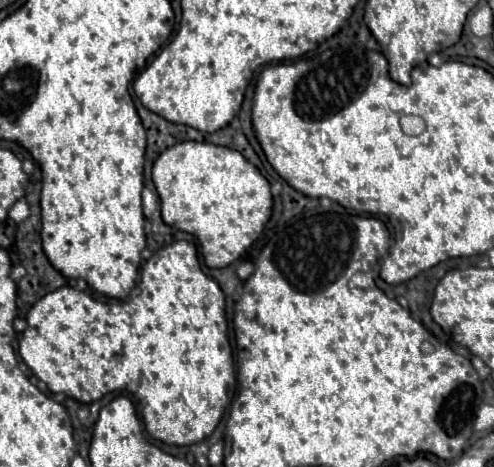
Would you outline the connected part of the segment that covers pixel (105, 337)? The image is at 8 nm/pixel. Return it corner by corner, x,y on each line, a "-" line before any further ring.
176,241
168,247
158,249
142,267
142,275
140,275
140,289
136,295
132,295
128,301
96,301
94,297
90,297
84,291
78,291
74,287
60,287
48,295
44,295
40,301
34,303
34,307
28,311
28,327
22,333
20,339
20,357
24,359
24,363
30,367
30,371
48,385
48,389
52,393
66,393
82,403
90,403
100,399
104,393
108,391
126,391
130,395
136,397
138,403
142,405
142,417
144,417
144,425
146,431
154,437
160,439
168,445
192,445
202,441
204,437
208,437
214,427
218,425
222,413
226,411
226,407
230,405
234,393
236,393
236,377
234,377
234,361
232,361
232,347
228,341
228,321
226,321
226,313
224,313
224,293
220,289
220,285
208,277
198,261
198,251
196,245
192,241

